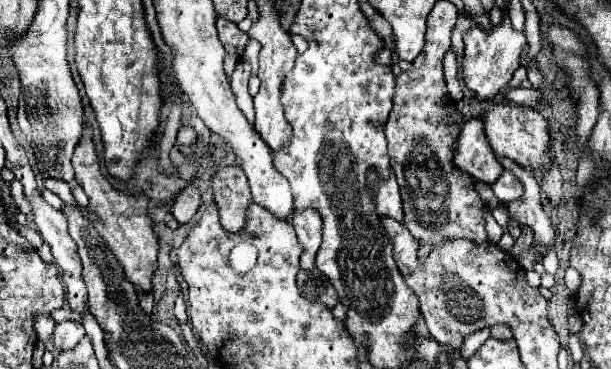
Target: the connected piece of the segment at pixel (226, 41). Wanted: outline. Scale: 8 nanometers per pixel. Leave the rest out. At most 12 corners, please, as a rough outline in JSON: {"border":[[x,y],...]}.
{"border":[[217,18],[219,40],[225,46],[225,72],[243,58],[249,36]]}

